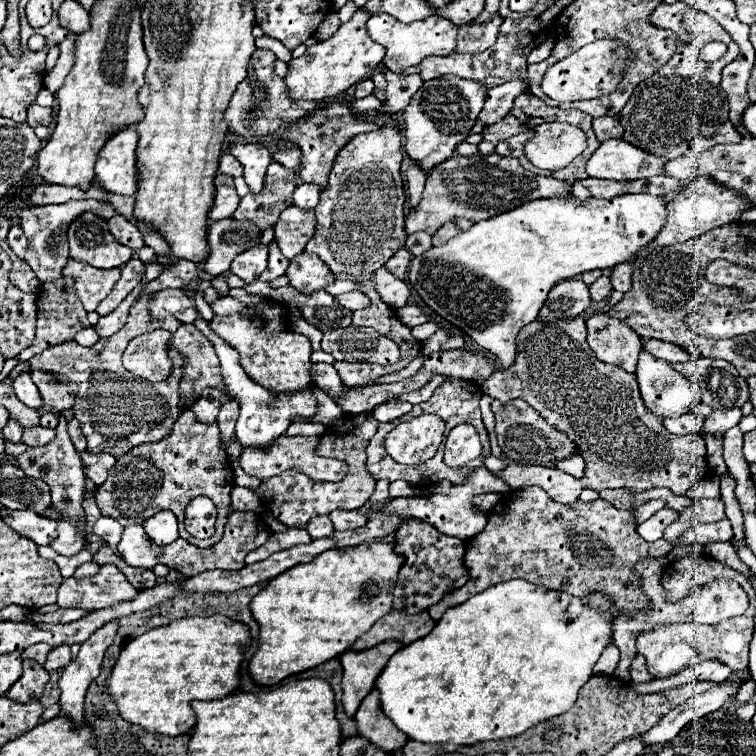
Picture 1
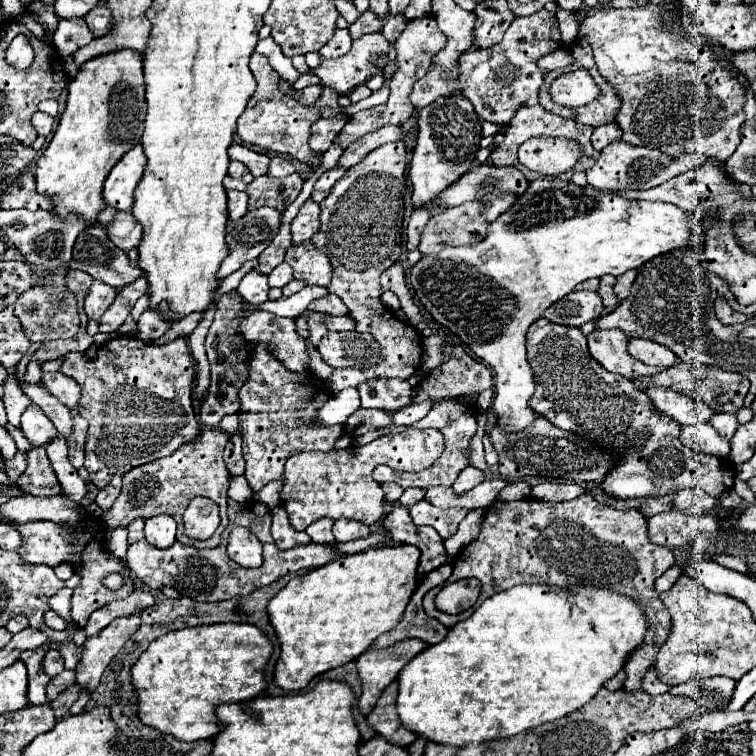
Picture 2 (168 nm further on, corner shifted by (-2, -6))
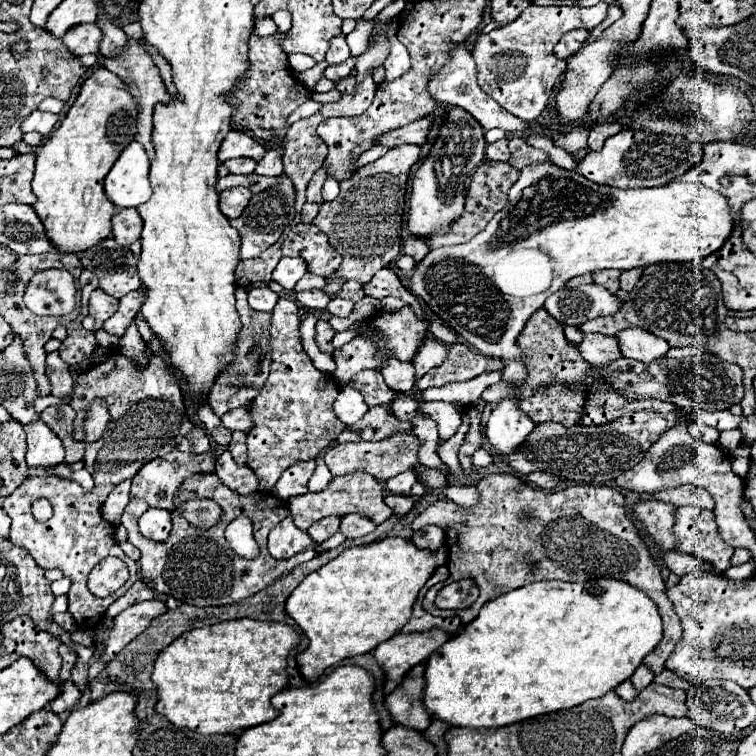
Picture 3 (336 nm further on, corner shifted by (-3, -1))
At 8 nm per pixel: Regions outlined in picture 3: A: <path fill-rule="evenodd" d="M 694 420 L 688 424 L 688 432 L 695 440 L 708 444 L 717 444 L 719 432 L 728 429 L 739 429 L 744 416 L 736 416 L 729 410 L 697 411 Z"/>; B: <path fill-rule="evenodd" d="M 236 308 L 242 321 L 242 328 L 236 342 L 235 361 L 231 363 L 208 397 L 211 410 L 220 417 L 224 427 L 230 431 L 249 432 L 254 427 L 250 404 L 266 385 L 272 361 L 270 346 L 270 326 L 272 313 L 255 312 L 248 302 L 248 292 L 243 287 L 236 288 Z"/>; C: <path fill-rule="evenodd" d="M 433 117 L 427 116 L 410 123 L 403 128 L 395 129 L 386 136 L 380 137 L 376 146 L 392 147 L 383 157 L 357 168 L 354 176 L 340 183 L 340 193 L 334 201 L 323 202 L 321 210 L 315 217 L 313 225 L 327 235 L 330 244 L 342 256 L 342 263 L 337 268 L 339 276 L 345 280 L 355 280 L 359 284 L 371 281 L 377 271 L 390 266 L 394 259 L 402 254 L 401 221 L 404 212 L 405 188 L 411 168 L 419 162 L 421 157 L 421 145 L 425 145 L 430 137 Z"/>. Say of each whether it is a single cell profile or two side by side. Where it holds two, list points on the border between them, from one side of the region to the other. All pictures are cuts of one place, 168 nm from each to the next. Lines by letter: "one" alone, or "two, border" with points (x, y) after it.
A: two, border (694, 420), (701, 420), (719, 431)
B: two, border (248, 407), (246, 405), (238, 406), (225, 412), (220, 417)
C: two, border (419, 146), (413, 143), (405, 143), (392, 148)

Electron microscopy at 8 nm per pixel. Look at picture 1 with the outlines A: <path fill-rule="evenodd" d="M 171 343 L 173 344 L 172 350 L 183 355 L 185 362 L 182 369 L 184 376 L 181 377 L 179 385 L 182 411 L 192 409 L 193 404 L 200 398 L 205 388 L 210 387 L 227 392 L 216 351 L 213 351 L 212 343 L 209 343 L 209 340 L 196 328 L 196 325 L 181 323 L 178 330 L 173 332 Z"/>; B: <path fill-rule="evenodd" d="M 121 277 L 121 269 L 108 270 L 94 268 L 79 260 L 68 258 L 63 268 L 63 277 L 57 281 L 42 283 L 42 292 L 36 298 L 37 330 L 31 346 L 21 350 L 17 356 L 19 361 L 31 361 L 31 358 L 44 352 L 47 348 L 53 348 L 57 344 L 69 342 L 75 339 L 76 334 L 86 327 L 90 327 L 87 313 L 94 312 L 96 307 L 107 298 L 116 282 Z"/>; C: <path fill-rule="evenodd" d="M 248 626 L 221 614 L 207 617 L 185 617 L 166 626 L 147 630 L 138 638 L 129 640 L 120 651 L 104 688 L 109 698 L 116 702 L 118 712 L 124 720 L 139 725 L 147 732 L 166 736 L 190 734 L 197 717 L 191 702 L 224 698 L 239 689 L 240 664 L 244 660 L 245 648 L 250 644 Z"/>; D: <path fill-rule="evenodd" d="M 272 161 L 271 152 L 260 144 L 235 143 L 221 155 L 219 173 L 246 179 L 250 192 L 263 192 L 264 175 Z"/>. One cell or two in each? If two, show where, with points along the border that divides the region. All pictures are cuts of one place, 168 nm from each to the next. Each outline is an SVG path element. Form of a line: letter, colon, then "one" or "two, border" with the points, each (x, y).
A: one
B: two, border (63, 276), (69, 276), (74, 281), (72, 285), (74, 291), (79, 302), (87, 312)
C: one
D: two, border (227, 152), (242, 166), (243, 175)

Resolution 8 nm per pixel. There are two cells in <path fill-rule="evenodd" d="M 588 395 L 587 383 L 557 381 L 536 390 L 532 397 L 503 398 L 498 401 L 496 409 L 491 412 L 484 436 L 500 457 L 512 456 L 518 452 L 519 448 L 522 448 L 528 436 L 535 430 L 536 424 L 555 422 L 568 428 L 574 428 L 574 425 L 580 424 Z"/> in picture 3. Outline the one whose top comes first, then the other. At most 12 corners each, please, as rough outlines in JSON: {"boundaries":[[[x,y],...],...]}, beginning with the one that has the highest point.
{"boundaries":[[[557,381],[520,399],[535,424],[582,422],[587,383]],[[503,398],[484,430],[489,445],[512,456],[536,424]]]}

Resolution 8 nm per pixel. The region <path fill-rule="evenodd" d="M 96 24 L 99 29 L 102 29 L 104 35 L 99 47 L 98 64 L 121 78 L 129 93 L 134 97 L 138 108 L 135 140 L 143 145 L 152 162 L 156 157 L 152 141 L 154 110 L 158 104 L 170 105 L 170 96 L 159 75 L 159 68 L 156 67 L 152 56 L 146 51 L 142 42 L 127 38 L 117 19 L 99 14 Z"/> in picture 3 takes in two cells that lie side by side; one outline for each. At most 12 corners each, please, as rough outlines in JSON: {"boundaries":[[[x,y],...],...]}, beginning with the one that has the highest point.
{"boundaries":[[[99,14],[104,35],[98,54],[119,57],[128,38],[118,20]],[[142,42],[98,64],[121,78],[138,108],[135,140],[150,162],[155,107],[170,96]]]}

